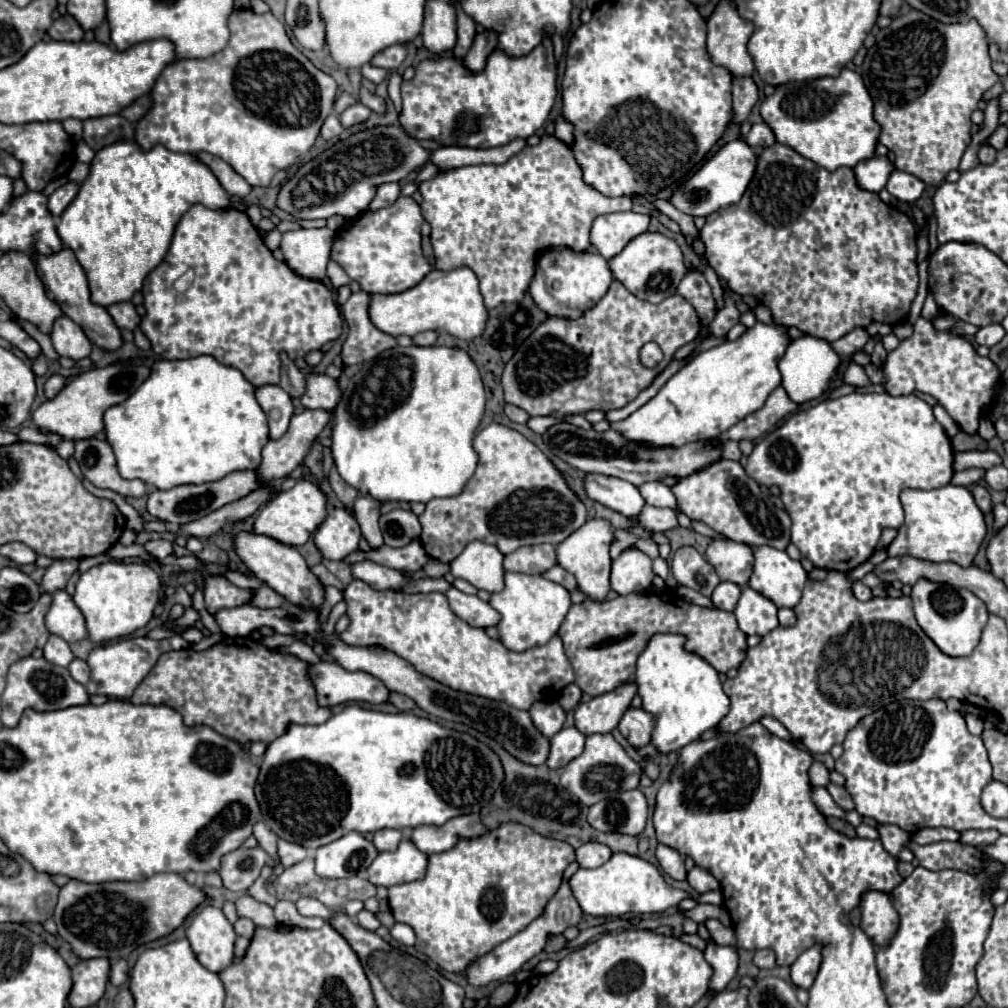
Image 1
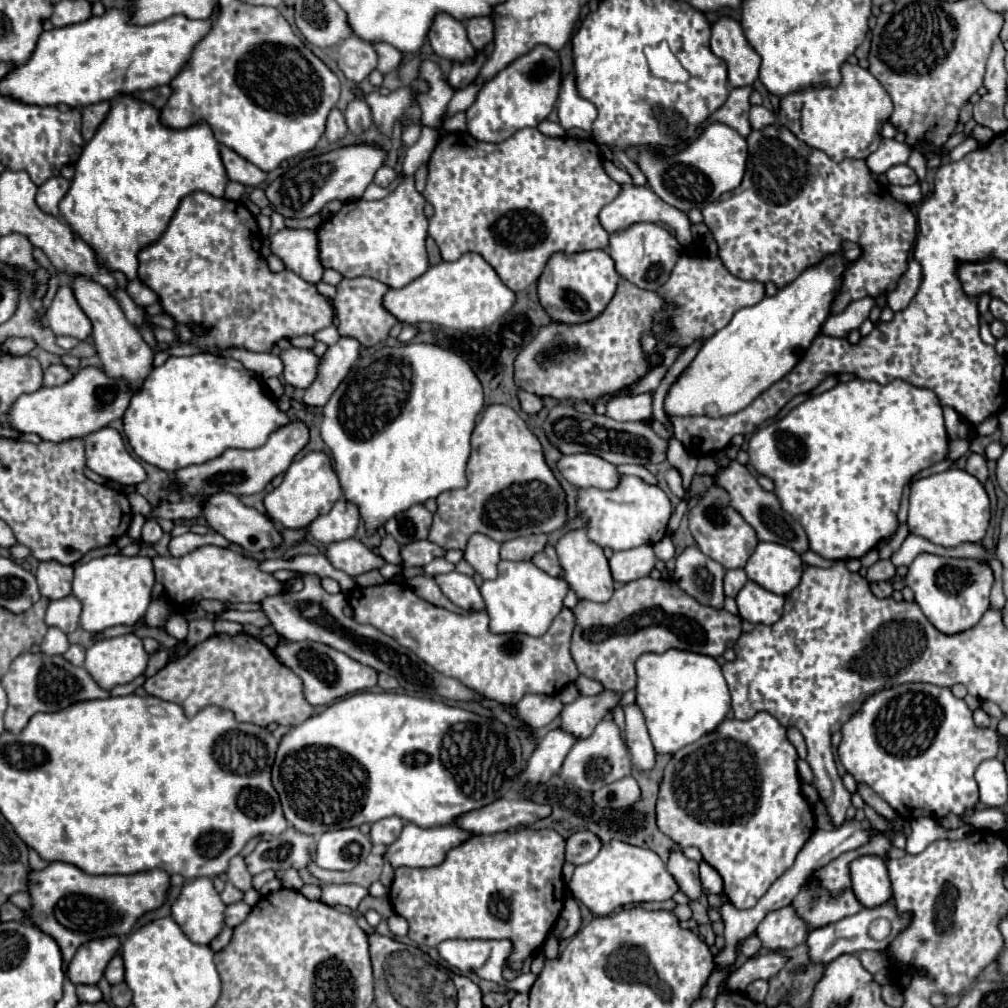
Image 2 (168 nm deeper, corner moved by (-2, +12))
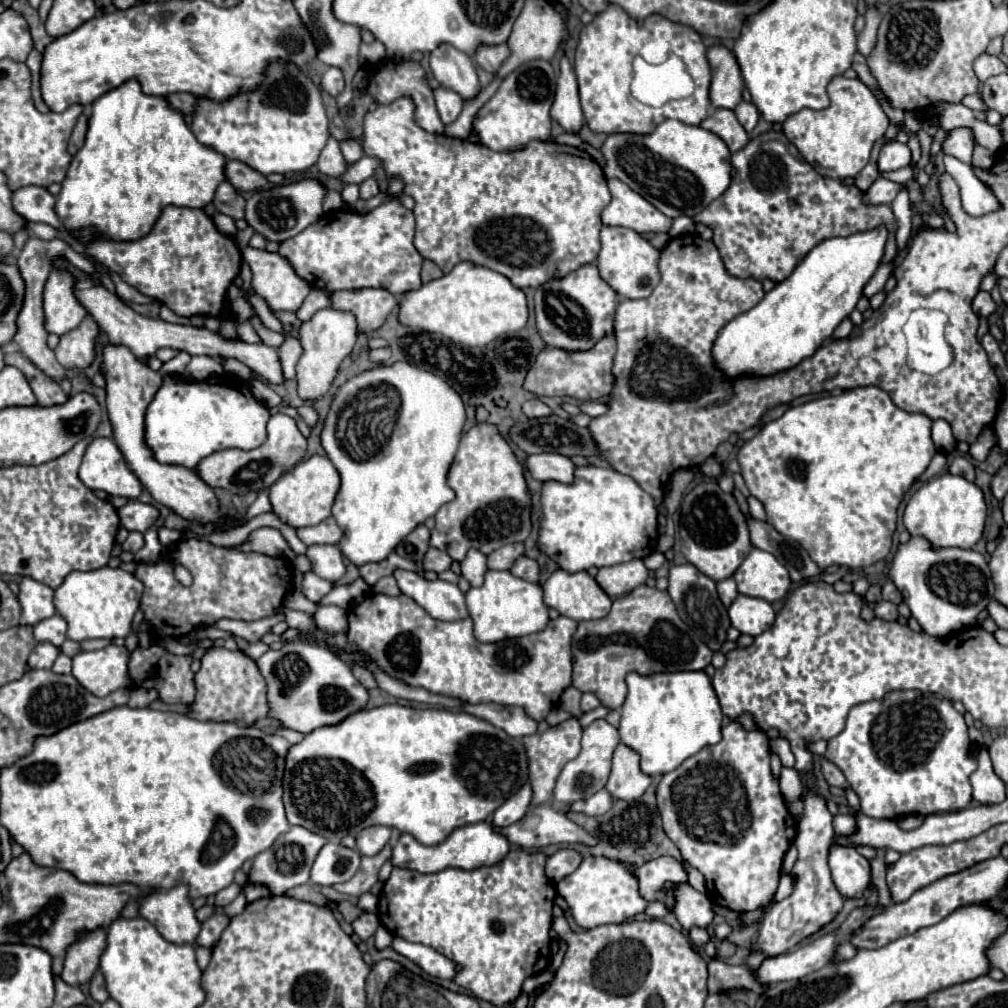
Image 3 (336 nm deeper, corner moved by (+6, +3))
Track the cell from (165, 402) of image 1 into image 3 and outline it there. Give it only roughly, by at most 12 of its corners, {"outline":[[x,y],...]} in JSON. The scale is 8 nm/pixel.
{"outline":[[230,375],[163,376],[145,412],[161,464],[267,440],[267,406]]}

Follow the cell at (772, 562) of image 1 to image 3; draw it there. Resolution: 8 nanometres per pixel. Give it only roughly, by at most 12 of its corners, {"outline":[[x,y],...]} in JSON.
{"outline":[[759,548],[733,578],[741,594],[767,602],[791,588],[787,568]]}

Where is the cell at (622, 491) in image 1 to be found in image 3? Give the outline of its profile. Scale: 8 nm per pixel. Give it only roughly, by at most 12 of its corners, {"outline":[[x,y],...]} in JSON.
{"outline":[[555,454],[529,456],[539,482],[573,484],[575,462]]}

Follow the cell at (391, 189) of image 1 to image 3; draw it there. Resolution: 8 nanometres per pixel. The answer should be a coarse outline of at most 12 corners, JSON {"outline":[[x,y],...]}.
{"outline":[[375,178],[359,184],[361,198],[369,200],[379,194]]}

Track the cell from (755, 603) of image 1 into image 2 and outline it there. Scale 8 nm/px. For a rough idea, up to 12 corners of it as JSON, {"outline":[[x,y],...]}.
{"outline":[[747,581],[735,601],[741,619],[773,625],[785,597]]}

